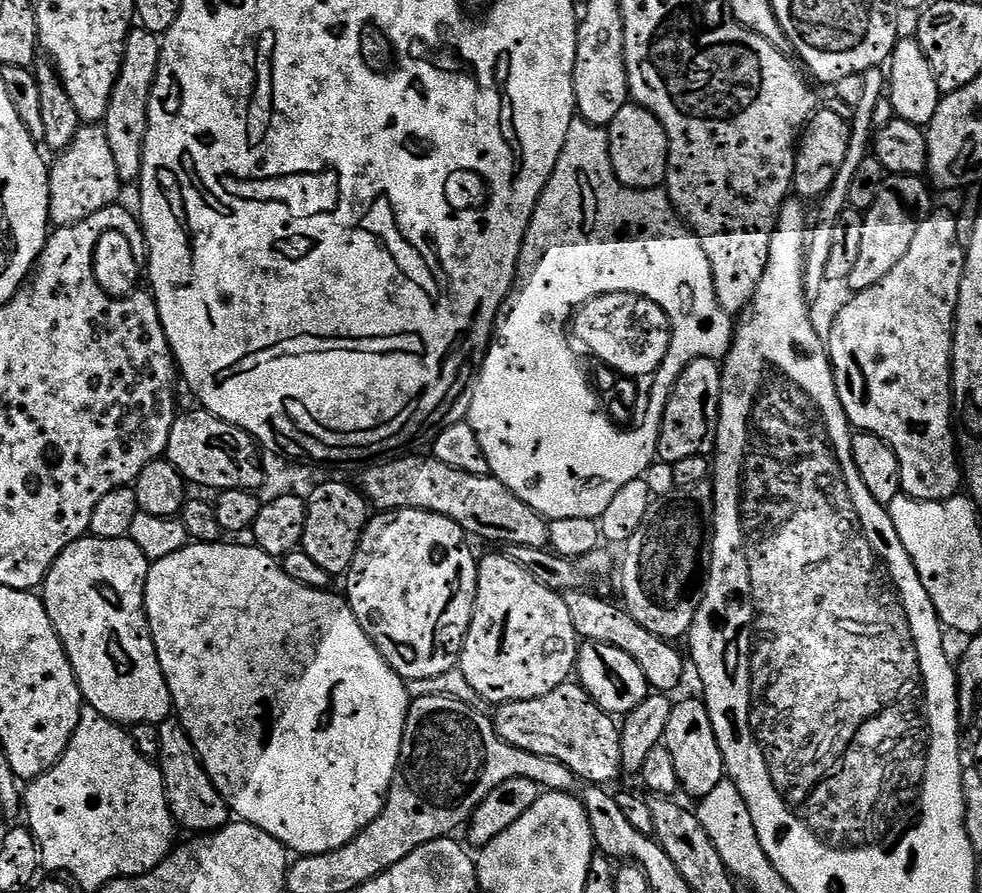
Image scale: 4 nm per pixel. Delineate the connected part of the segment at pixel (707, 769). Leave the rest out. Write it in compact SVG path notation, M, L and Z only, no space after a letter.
M703 699L696 700L676 700L670 710L670 718L666 722L666 747L672 752L674 758L674 770L680 779L680 788L688 791L695 798L702 798L718 786L718 782L726 779L726 769L724 766L724 755L720 749L720 739L716 737L716 731L712 725L712 715L708 712L708 706Z

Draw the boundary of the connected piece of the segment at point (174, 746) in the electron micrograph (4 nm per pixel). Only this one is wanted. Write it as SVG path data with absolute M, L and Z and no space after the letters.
M179 719L163 720L160 730L160 755L158 767L164 779L168 804L172 807L172 818L181 829L189 828L192 834L216 832L229 823L228 803L220 797L214 782L204 769L191 738L181 726Z

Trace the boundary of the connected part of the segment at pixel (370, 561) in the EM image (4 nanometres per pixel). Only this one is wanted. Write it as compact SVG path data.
M398 508L395 510L384 510L374 515L367 521L364 532L361 534L360 545L354 554L352 565L349 566L346 575L348 581L348 592L346 599L348 605L354 610L354 618L366 630L368 637L378 646L378 650L390 662L390 666L406 682L412 680L432 680L435 676L444 676L448 671L455 669L460 662L460 651L464 648L464 639L468 633L468 627L472 621L472 611L476 605L476 573L478 571L478 556L472 553L469 537L450 518L439 516L433 512L423 512L417 508Z

